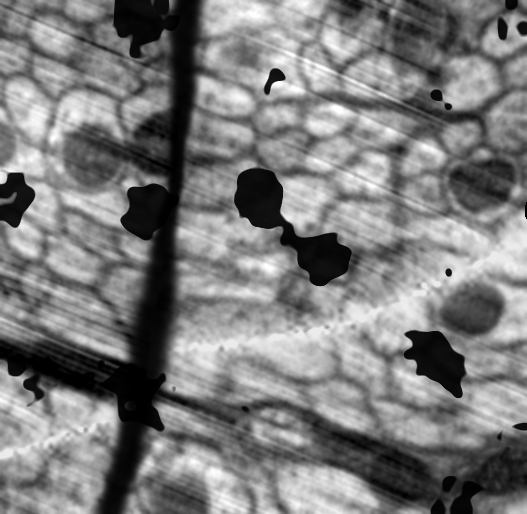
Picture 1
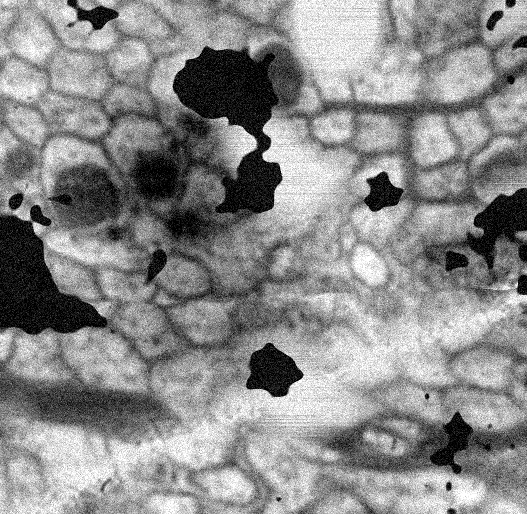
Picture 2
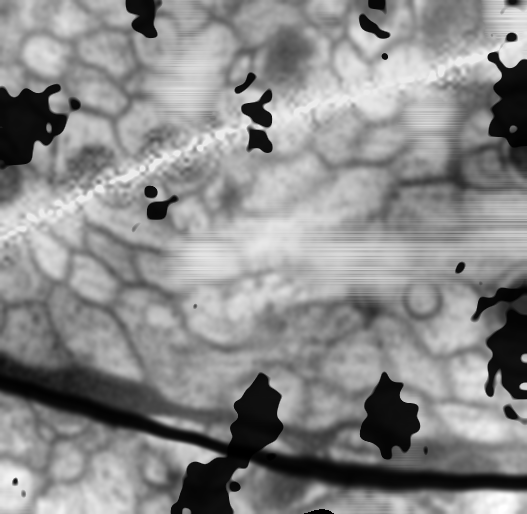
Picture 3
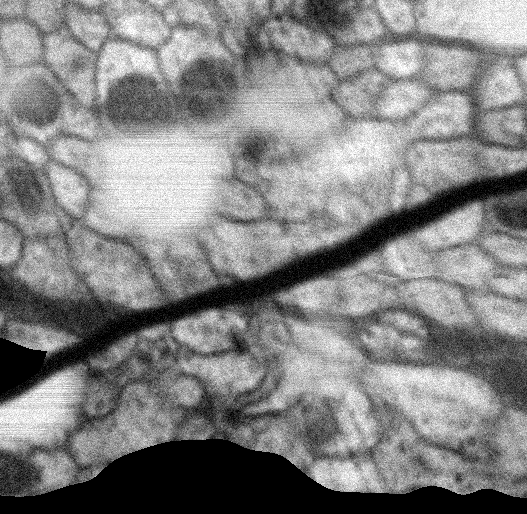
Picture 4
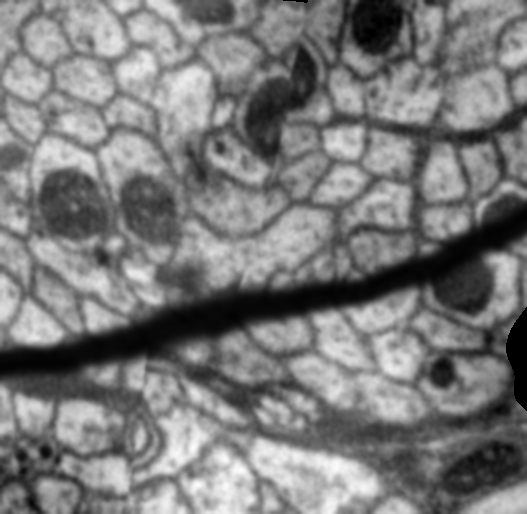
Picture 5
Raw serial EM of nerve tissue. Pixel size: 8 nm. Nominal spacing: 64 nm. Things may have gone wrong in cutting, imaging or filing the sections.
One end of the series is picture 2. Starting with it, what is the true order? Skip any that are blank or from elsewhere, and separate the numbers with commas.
2, 5, 4, 3, 1

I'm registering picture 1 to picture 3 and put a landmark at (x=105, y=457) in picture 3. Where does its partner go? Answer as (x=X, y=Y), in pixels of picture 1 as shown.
(x=63, y=463)

